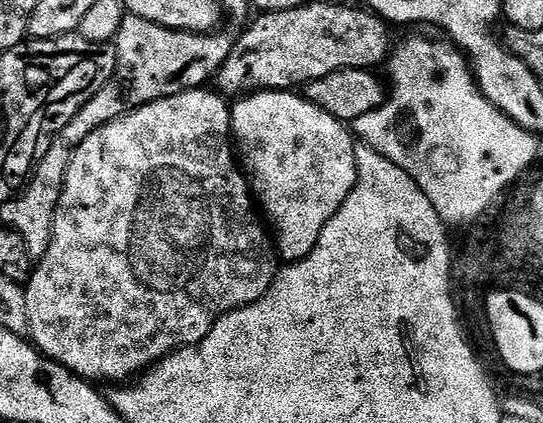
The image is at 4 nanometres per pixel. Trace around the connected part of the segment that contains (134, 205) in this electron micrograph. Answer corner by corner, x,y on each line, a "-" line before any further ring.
205,87
189,89
186,93
152,101
150,105
108,121
106,125
87,135
87,139
83,139
83,143
69,160
65,185
59,195
59,207
55,211
51,247
47,247
47,255
43,260
36,262
33,275
24,290
27,299
28,340
38,353
59,363
64,369
70,369
76,377
83,377
90,383
132,382
138,375
162,361
167,354
188,345
198,345
224,313
255,303
269,290
277,277
279,257
275,252
274,242
270,234
269,237
265,234
266,226
251,196
250,178
243,172
235,156
235,145
231,140
233,114
230,102
220,92
208,93
209,91

